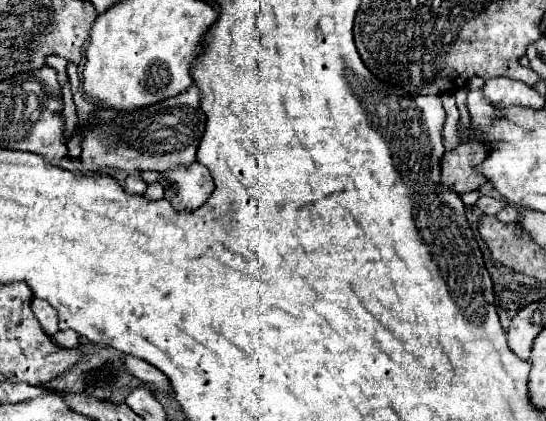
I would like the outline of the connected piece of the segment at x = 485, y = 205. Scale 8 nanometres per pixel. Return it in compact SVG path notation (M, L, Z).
M483 195L483 197L479 197L477 207L479 207L485 215L495 215L499 209L505 207L505 203L503 203L501 199L495 199L495 197L487 197L487 195Z

